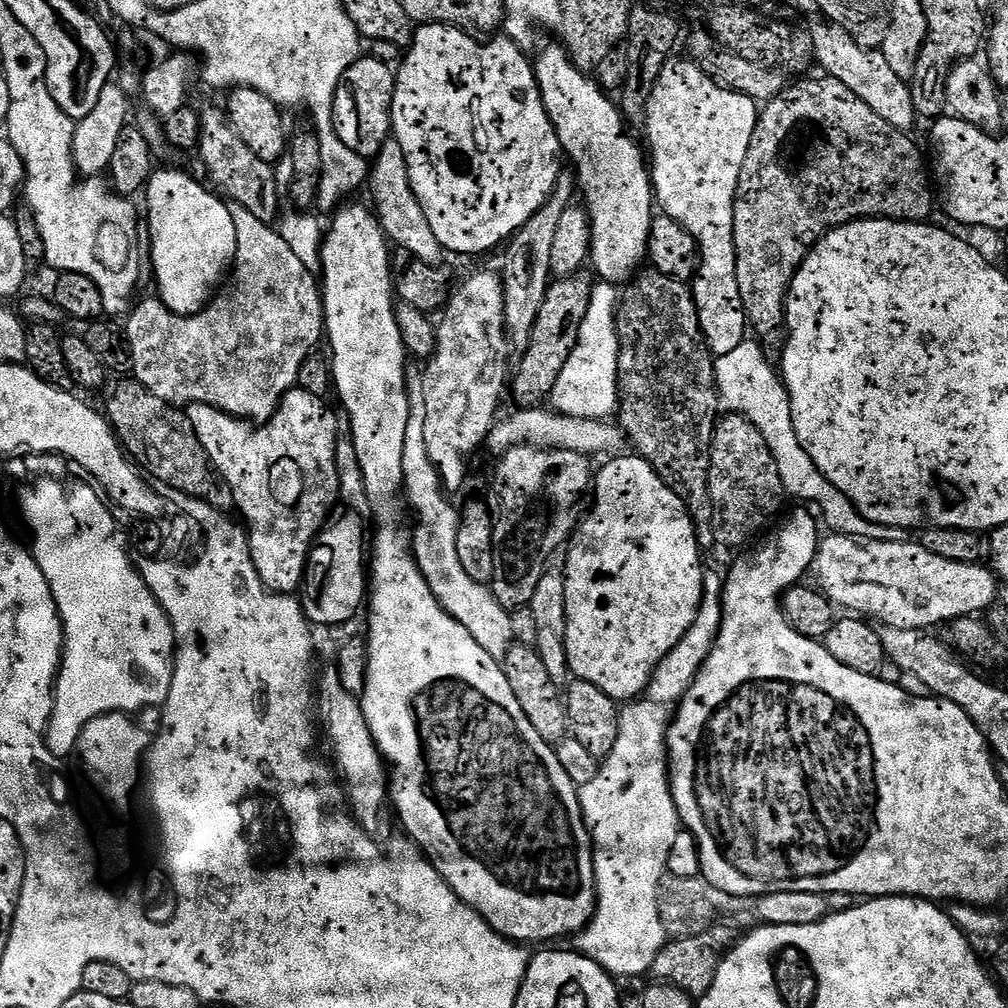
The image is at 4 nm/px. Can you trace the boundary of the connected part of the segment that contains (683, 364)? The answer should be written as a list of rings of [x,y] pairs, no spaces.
[[[648,270],[648,273],[646,272],[639,275],[623,289],[621,300],[616,306],[616,333],[618,334],[618,346],[620,347],[618,350],[618,374],[620,377],[616,383],[618,393],[618,424],[622,429],[623,435],[626,437],[627,443],[629,440],[636,447],[633,449],[643,456],[646,462],[650,462],[653,470],[684,499],[685,504],[689,506],[695,506],[695,504],[707,505],[709,503],[708,475],[710,474],[712,435],[716,433],[716,425],[718,423],[718,387],[715,378],[714,357],[708,350],[708,342],[704,338],[704,331],[700,329],[700,315],[696,309],[696,299],[684,294],[689,285],[683,280],[678,280],[655,270]]]

